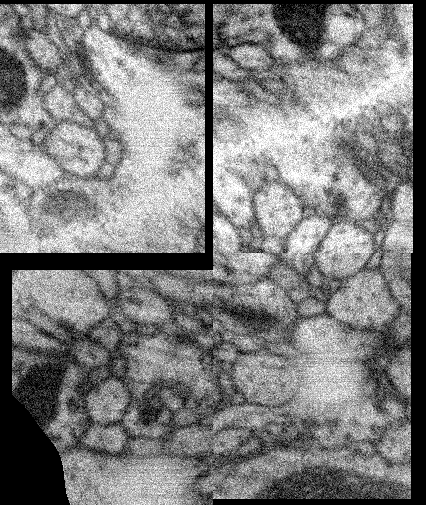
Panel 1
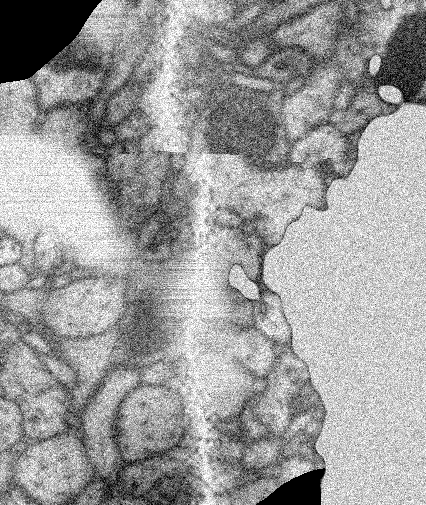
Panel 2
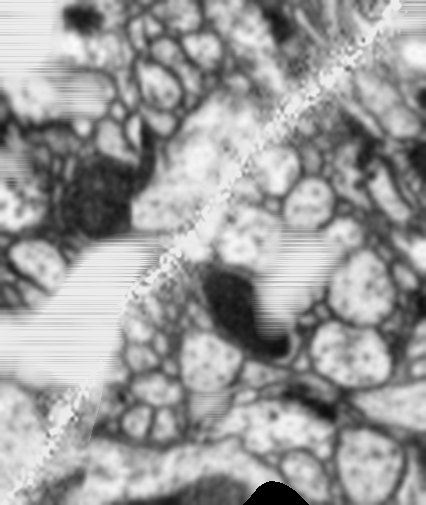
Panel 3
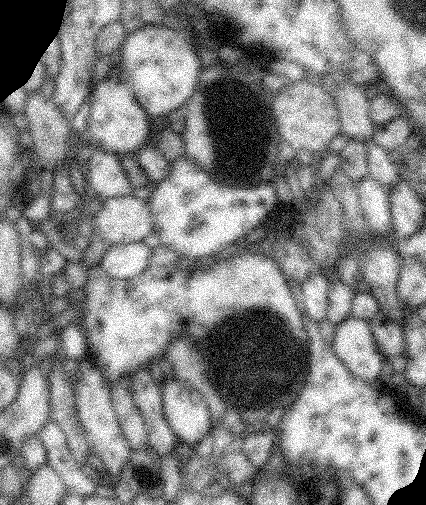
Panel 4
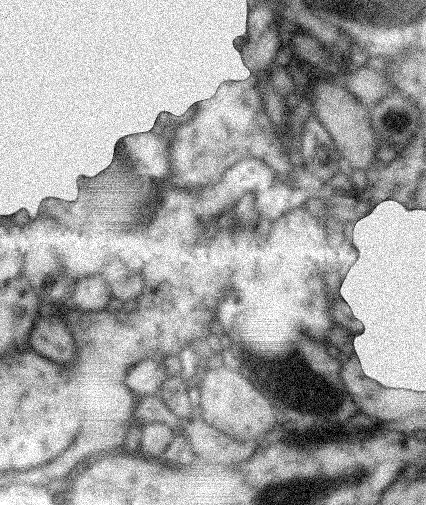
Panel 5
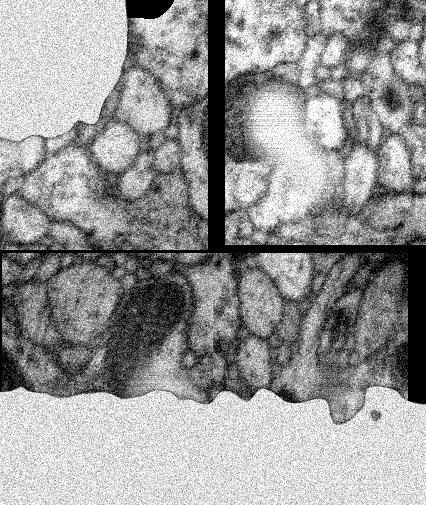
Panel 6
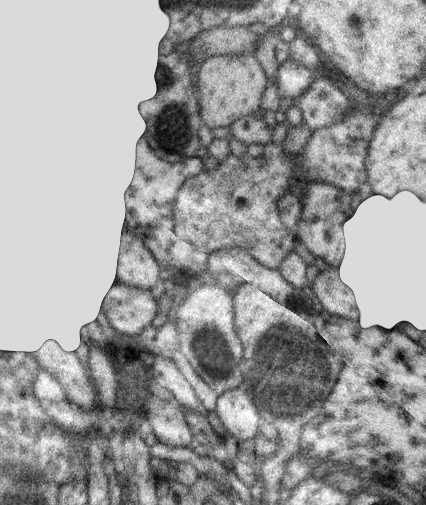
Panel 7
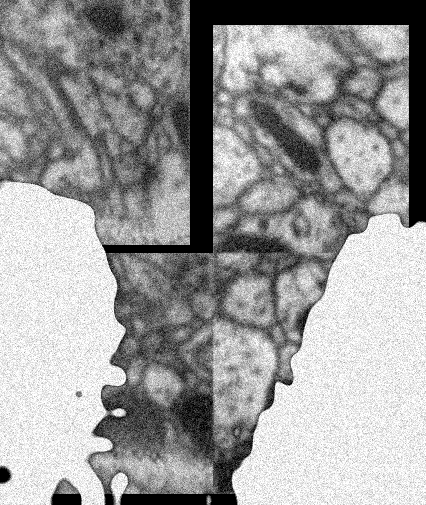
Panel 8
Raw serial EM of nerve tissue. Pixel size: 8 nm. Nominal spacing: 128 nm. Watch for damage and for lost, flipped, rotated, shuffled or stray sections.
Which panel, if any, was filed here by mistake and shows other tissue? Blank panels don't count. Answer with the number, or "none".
none

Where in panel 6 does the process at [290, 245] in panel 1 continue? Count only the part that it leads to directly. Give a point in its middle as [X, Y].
[254, 362]

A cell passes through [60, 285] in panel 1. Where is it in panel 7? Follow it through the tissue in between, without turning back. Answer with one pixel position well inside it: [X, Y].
[339, 291]

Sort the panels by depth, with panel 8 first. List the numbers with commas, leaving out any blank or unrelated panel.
8, 7, 6, 5, 4, 3, 2, 1

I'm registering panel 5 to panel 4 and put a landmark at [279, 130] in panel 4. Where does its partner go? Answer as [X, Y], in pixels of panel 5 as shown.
[245, 380]

